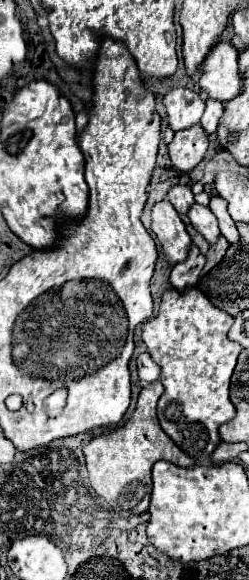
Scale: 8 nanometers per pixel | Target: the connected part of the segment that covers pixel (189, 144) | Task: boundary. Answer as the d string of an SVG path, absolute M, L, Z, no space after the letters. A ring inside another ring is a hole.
M195 124L191 128L185 128L183 132L175 132L173 142L167 148L173 166L181 172L189 172L205 158L207 146L209 146L207 132L203 130L201 124Z

